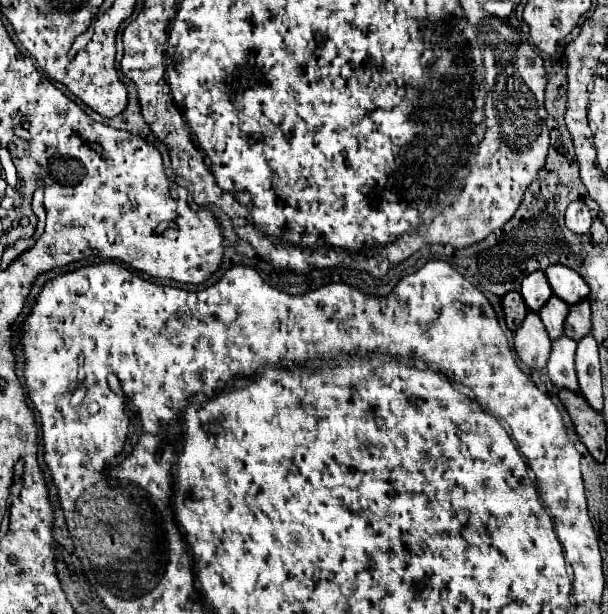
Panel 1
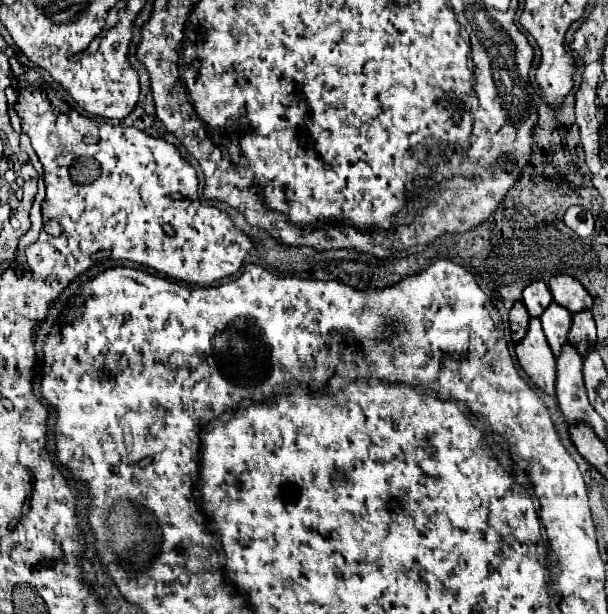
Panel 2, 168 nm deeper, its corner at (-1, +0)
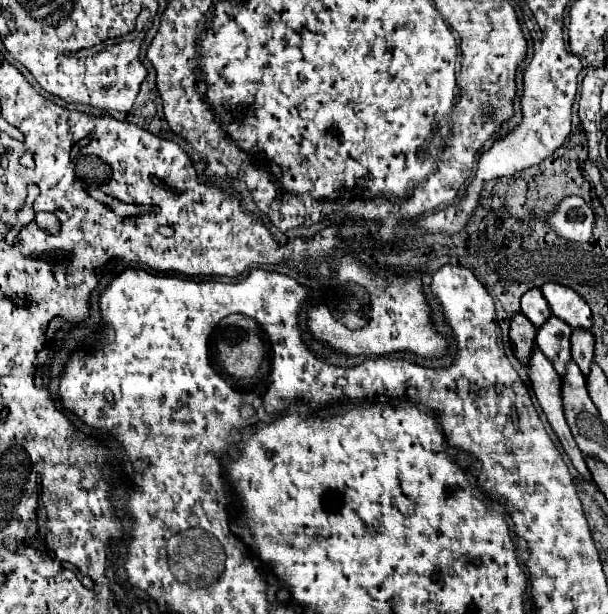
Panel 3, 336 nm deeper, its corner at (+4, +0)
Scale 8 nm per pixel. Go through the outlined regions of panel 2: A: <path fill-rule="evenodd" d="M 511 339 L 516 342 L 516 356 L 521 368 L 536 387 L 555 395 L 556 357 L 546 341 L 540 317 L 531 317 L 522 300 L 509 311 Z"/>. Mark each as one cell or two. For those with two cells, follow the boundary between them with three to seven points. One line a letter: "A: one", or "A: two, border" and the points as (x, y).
A: two, border (530, 316), (522, 339), (516, 342)

